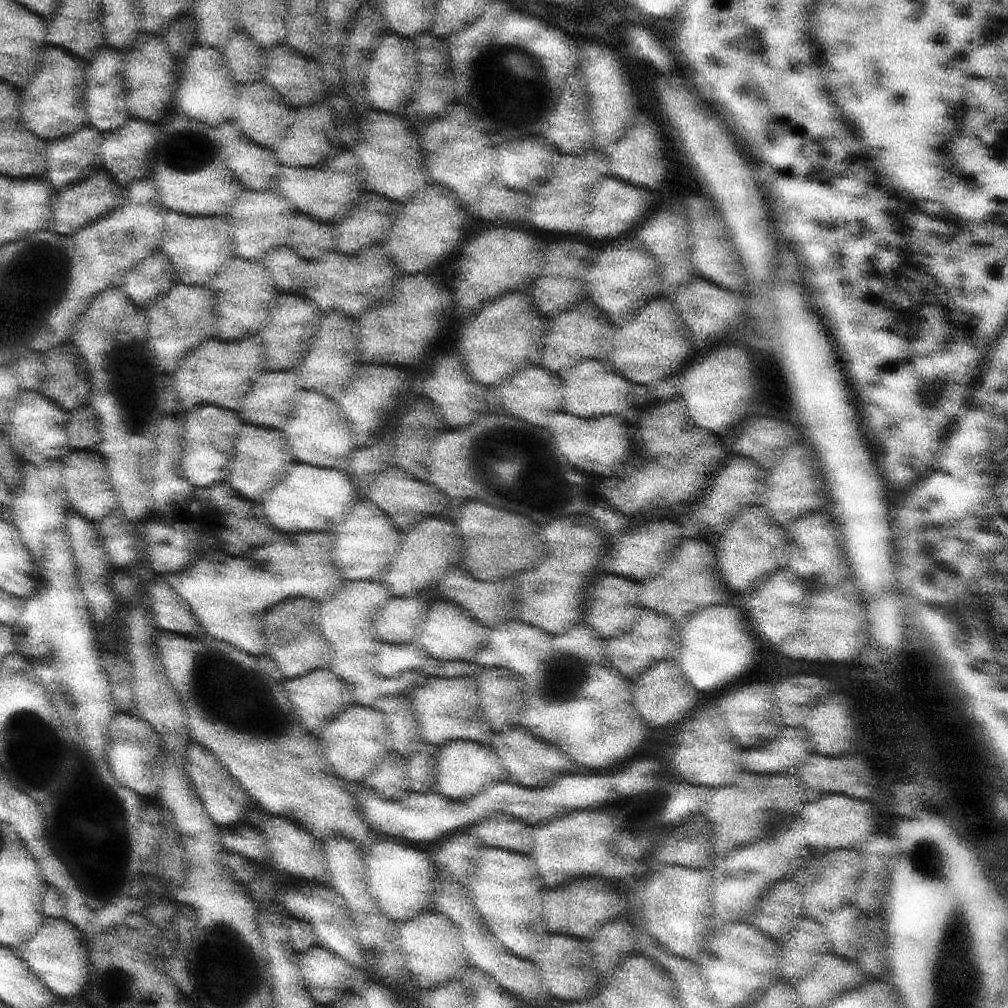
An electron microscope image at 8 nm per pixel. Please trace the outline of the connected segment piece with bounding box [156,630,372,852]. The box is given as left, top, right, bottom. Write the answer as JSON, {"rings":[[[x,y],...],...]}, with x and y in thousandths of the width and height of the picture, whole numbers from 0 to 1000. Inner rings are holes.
{"rings":[[[159,625],[158,633],[155,635],[156,640],[158,641],[158,649],[160,654],[162,655],[162,663],[165,663],[165,669],[168,671],[168,674],[171,677],[181,677],[181,675],[173,675],[173,655],[177,653],[177,657],[179,657],[179,653],[181,653],[181,657],[185,657],[187,659],[187,655],[190,653],[190,659],[192,659],[192,692],[194,694],[198,694],[196,698],[202,702],[202,706],[204,708],[208,708],[208,710],[230,710],[230,712],[212,712],[214,716],[192,716],[192,720],[188,721],[188,726],[190,730],[190,736],[194,736],[203,740],[210,748],[215,750],[215,753],[220,760],[226,764],[226,766],[235,772],[238,775],[238,778],[253,792],[254,798],[259,802],[259,804],[264,808],[276,809],[281,811],[288,811],[292,813],[295,816],[298,816],[304,823],[308,824],[317,835],[325,830],[343,830],[344,832],[349,832],[350,834],[357,835],[359,837],[359,841],[361,843],[369,844],[369,825],[367,825],[367,821],[365,821],[365,817],[367,815],[364,813],[362,809],[359,806],[359,802],[357,802],[357,798],[355,798],[355,794],[353,793],[352,788],[349,786],[345,786],[347,784],[347,780],[351,781],[351,777],[348,775],[342,775],[341,773],[333,772],[333,770],[329,770],[329,762],[327,762],[327,758],[323,758],[321,756],[321,750],[317,748],[317,744],[319,744],[319,740],[317,740],[317,736],[312,736],[312,732],[306,732],[306,730],[302,730],[302,740],[296,736],[296,740],[294,740],[294,736],[292,734],[298,734],[298,732],[294,732],[294,730],[276,730],[276,732],[266,732],[265,728],[274,728],[274,726],[280,726],[280,724],[284,724],[282,722],[282,708],[278,706],[278,702],[276,702],[276,698],[272,696],[272,681],[276,681],[276,677],[278,677],[278,673],[282,673],[278,671],[278,667],[274,665],[274,661],[270,659],[270,654],[266,653],[266,651],[248,651],[248,649],[242,649],[240,645],[236,645],[236,643],[232,643],[232,640],[228,638],[224,639],[224,636],[216,637],[216,634],[208,631],[202,631],[198,634],[190,634],[189,632],[186,632],[183,630],[173,630],[171,628],[163,627]]]}

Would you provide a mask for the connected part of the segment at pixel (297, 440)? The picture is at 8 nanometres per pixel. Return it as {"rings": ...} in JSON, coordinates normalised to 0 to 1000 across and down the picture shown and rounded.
{"rings":[[[294,387],[292,393],[296,415],[292,415],[292,423],[288,423],[288,438],[292,438],[288,442],[292,442],[294,456],[312,462],[339,462],[339,458],[343,458],[343,454],[347,454],[347,450],[356,445],[351,423],[343,417],[339,399],[329,399],[310,387]]]}

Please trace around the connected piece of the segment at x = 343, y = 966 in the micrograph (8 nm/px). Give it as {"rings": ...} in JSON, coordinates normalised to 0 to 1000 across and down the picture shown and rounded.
{"rings":[[[310,940],[304,944],[298,952],[298,962],[306,974],[306,982],[319,996],[333,994],[343,982],[347,982],[341,974],[345,972],[345,966],[361,964],[359,960],[347,960],[337,948],[319,940]]]}

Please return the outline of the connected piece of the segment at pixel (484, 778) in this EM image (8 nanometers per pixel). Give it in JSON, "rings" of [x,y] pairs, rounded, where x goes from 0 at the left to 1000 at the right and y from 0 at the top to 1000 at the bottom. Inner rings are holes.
{"rings":[[[446,735],[440,738],[433,750],[433,780],[435,786],[450,795],[461,795],[466,791],[489,782],[492,777],[502,777],[503,765],[497,753],[485,739],[469,735]]]}

